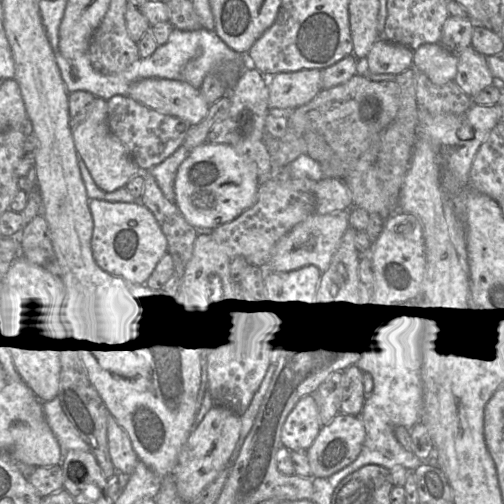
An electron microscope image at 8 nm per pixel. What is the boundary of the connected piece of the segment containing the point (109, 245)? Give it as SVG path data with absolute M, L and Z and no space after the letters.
M98 199L89 200L89 209L93 218L91 249L97 265L116 278L145 283L168 248L167 239L151 211L140 202L119 203Z

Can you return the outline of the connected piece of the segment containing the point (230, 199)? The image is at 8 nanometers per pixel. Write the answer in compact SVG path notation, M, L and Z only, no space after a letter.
M206 142L190 150L179 166L174 182L174 202L190 225L197 230L213 230L222 224L231 222L250 208L257 200L258 188L258 169L254 161L238 154L230 145Z

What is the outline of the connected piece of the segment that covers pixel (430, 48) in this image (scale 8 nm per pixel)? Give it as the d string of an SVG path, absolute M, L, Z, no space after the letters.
M440 42L424 44L413 53L413 68L427 75L434 84L443 85L454 80L458 54Z

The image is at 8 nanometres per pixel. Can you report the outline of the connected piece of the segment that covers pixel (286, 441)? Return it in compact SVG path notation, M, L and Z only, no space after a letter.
M312 395L302 397L289 413L281 431L281 442L290 451L307 450L318 436L322 423Z

